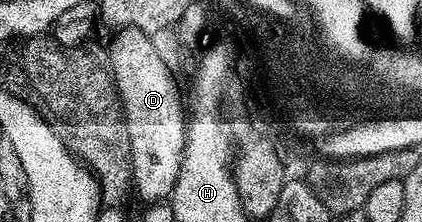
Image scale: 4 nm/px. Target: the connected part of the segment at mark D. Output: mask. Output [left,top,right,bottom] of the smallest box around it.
[109,27,187,204]

